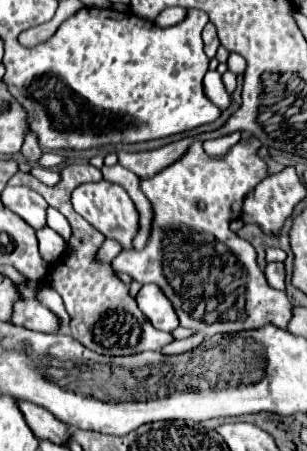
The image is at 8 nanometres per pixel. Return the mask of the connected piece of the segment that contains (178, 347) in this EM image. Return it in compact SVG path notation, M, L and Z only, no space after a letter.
M193 333L193 335L191 335L191 337L187 337L187 339L173 341L173 343L165 345L165 347L163 347L163 353L165 353L165 355L185 353L185 351L189 351L189 349L195 349L203 339L205 339L205 337L203 337L203 333Z

